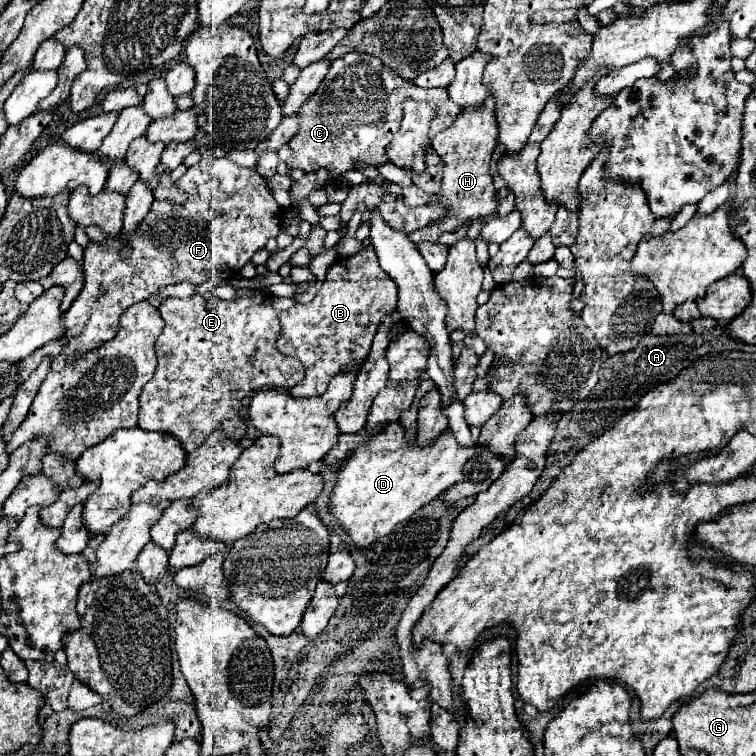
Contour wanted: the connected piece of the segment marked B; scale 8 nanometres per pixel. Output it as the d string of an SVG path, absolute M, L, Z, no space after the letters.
M373 246L345 258L329 267L321 290L309 304L295 304L281 312L283 334L277 340L281 354L295 356L305 366L305 380L293 386L293 396L319 396L327 390L333 376L359 370L371 350L375 330L383 314L389 314L397 304L397 284L381 270Z

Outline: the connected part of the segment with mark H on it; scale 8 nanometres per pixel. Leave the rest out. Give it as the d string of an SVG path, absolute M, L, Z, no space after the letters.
M493 96L485 100L485 106L469 106L469 110L463 110L459 118L453 122L453 126L439 132L431 146L439 158L445 162L445 174L443 174L443 198L437 202L447 208L447 216L441 222L429 224L423 230L411 232L409 240L413 244L419 242L437 242L443 232L453 232L455 228L469 224L473 220L489 220L495 218L495 210L499 206L497 188L493 186L491 178L491 156L497 146L497 118L493 114Z

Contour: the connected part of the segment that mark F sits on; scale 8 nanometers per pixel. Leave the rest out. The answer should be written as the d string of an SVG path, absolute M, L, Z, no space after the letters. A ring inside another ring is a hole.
M207 150L201 155L201 168L194 165L177 181L180 190L187 193L187 202L175 204L175 202L161 202L155 200L153 208L145 216L145 222L137 228L137 234L129 238L129 258L121 258L117 254L117 246L121 246L121 236L107 238L105 242L89 242L85 248L83 258L83 270L85 270L85 286L81 294L75 298L71 308L63 314L63 324L67 328L65 338L69 338L67 348L63 350L63 356L69 360L75 358L75 354L81 354L83 350L93 350L101 346L101 342L111 340L119 330L119 318L121 314L141 302L147 300L153 292L157 292L163 286L179 284L179 282L191 282L191 284L203 284L211 280L214 285L224 279L239 274L239 270L253 258L257 250L261 250L269 238L275 238L281 230L283 222L283 210L273 198L273 192L267 186L267 180L259 176L255 168L241 168L233 164L229 158L213 158L212 150ZM103 288L103 296L97 300L97 292Z

